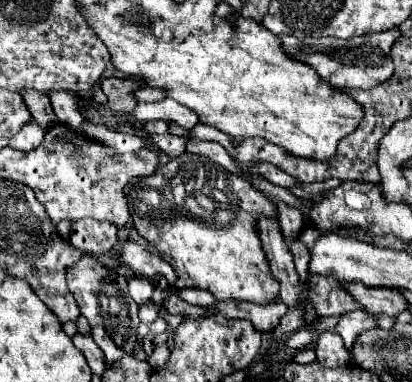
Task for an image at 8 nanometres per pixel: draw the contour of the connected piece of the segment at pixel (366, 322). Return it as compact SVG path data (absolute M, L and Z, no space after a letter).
M351 311L351 313L345 313L345 315L339 317L335 333L339 333L343 337L345 347L351 351L351 345L357 339L357 335L361 331L373 329L373 327L377 327L377 323L375 323L375 319L369 313L365 313L365 311Z

